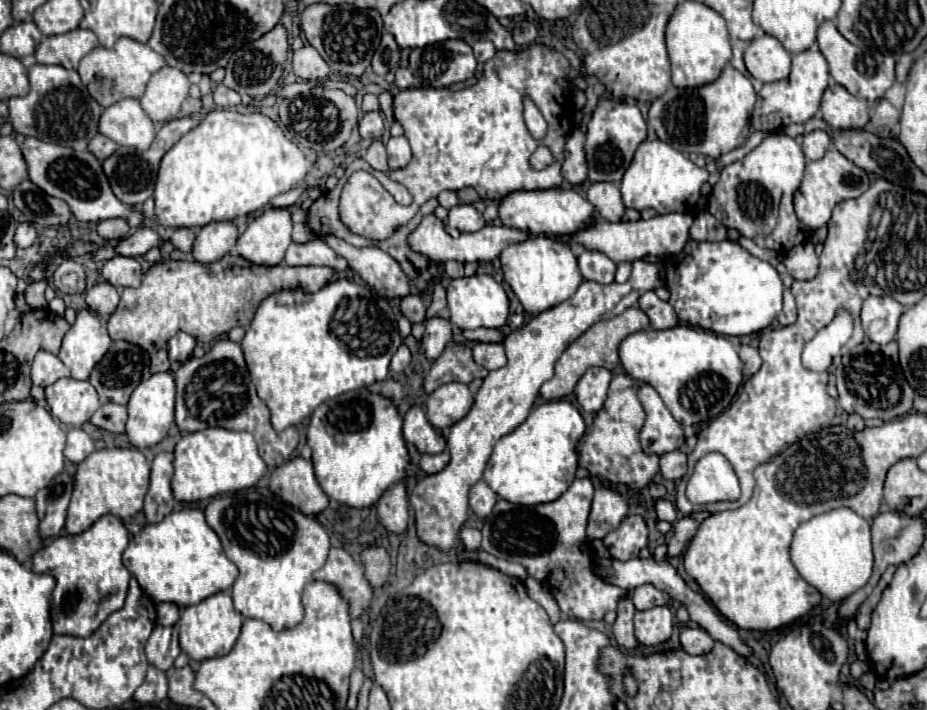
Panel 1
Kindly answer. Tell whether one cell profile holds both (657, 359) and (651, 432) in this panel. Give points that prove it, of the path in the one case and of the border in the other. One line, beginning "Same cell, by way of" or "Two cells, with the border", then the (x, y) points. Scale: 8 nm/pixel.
Two cells, with the border (640, 384), (648, 384), (654, 387), (660, 394), (662, 401), (666, 404), (666, 407), (670, 410), (670, 413), (672, 413), (672, 417), (685, 428)

